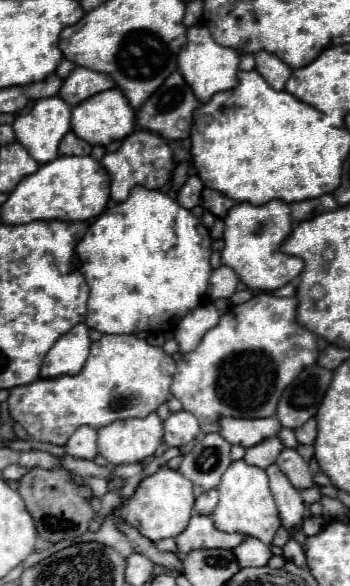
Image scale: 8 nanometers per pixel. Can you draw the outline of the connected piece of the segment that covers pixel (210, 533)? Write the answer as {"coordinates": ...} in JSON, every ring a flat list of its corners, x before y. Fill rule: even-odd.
{"coordinates":[[193,515,187,529,175,539,181,553,193,549,233,549,243,541,241,533,223,533,215,529,213,521,205,515]]}

